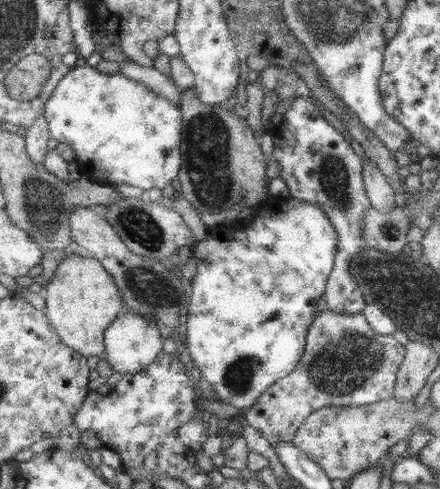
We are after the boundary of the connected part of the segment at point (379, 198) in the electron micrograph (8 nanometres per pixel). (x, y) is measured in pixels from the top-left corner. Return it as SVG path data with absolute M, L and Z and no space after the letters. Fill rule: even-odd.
M368 158L367 161L362 161L362 177L364 177L364 190L372 208L382 213L397 208L394 188L388 184L386 176L376 168L376 164L372 164Z

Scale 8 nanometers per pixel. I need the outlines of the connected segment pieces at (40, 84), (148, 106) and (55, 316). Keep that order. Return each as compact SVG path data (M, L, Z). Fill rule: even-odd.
M44 54L27 56L8 74L7 90L14 99L22 102L35 100L51 78L53 68L52 62Z
M76 66L47 103L48 123L53 138L71 145L76 152L80 172L104 186L132 184L146 192L163 189L179 178L184 164L183 141L186 137L185 115L181 104L160 96L144 82L136 82L124 74L103 74L98 67Z
M82 251L65 257L52 282L46 284L45 295L48 316L64 342L80 354L103 358L107 353L107 330L126 308L120 287L103 262Z

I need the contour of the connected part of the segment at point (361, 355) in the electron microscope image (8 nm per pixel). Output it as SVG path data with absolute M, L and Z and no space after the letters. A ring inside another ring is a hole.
M330 309L317 312L307 332L304 355L290 374L274 382L266 392L262 392L257 402L246 412L246 422L260 429L264 438L276 448L276 443L282 439L291 441L304 419L315 410L331 406L362 406L391 399L397 372L404 358L405 346L396 341L394 335L374 331L362 312L339 313Z

